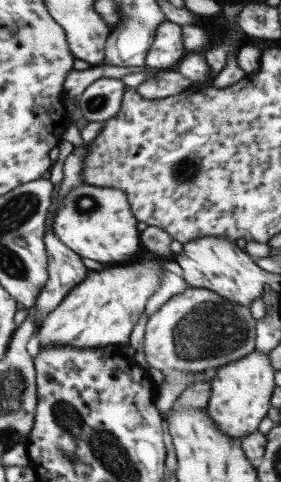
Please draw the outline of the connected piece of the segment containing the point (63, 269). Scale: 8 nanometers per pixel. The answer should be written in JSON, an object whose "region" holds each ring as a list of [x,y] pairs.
{"region":[[[44,229],[43,235],[47,255],[47,281],[35,300],[35,328],[61,303],[61,300],[88,274],[80,256],[69,250],[51,229]]]}

